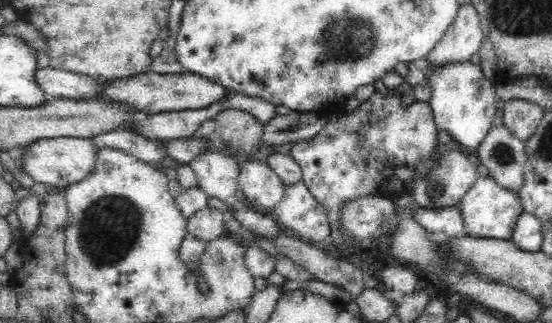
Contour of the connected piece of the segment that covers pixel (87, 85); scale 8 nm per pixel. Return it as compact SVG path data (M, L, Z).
M37 68L34 78L42 92L58 98L93 100L103 88L93 78L80 73L52 68Z

